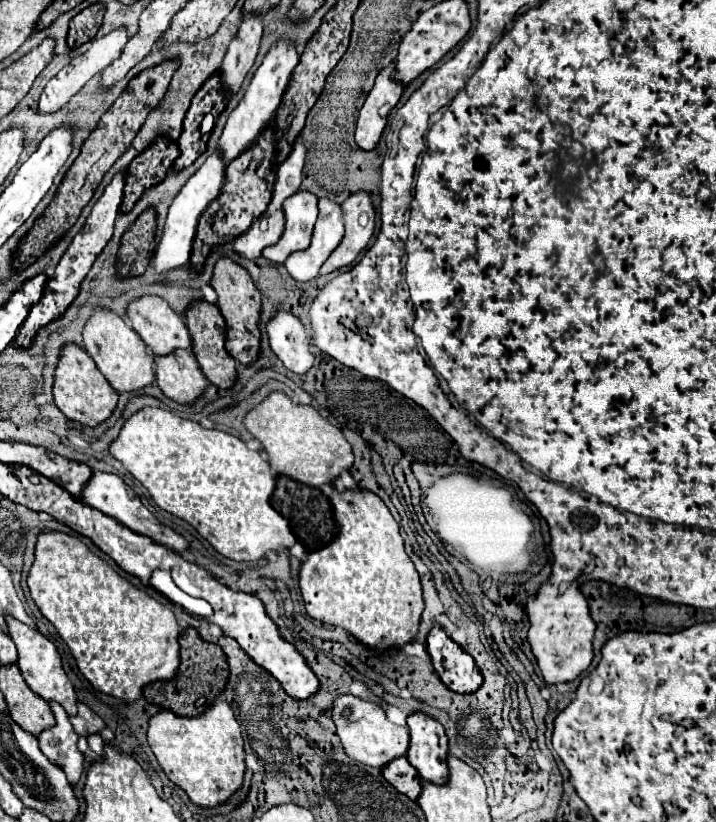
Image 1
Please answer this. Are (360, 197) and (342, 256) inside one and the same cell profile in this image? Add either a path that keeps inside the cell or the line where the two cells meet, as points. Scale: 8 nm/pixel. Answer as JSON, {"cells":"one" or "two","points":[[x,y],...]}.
{"cells":"one","points":[[352,206],[346,243]]}

